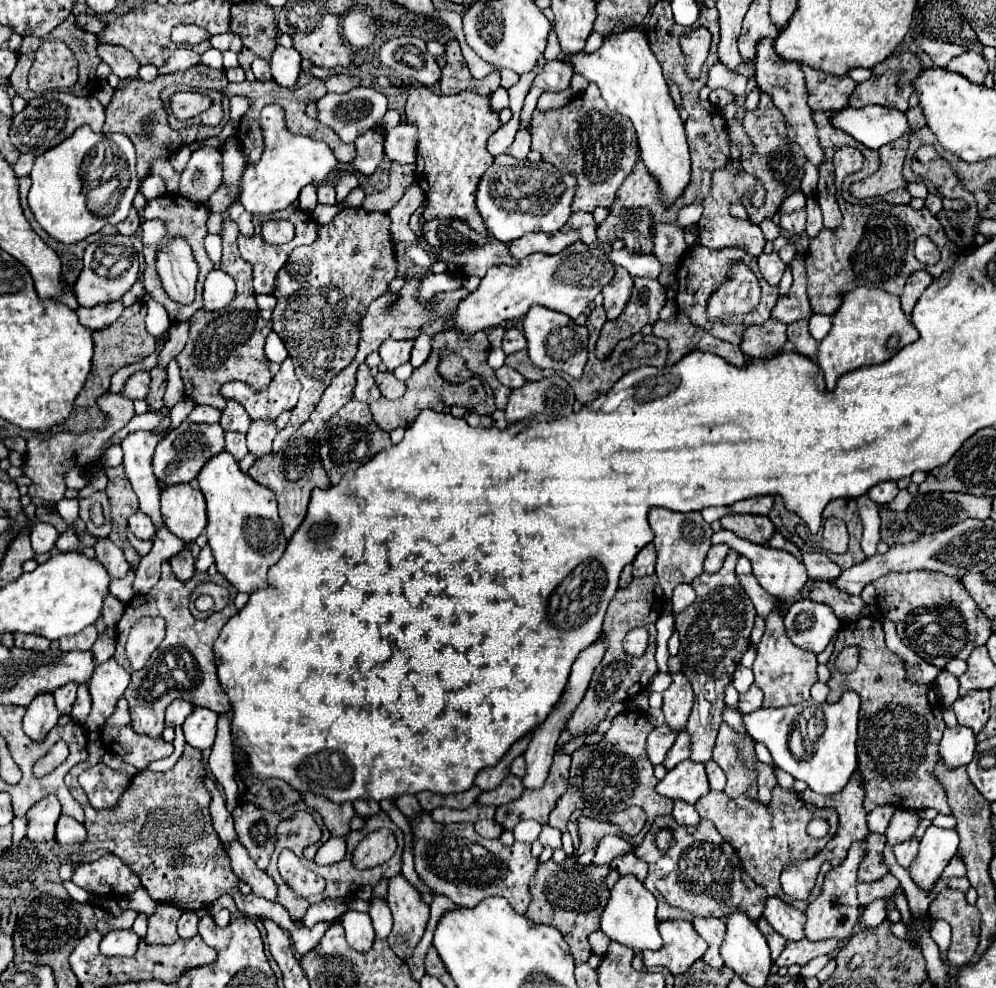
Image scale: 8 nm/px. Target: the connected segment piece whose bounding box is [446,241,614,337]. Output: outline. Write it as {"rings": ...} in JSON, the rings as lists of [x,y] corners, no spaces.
{"rings":[[[580,241],[556,255],[532,253],[516,267],[492,267],[480,281],[480,287],[464,297],[452,315],[448,315],[446,323],[448,329],[454,329],[464,337],[472,337],[476,331],[498,327],[504,321],[524,317],[532,305],[542,305],[576,319],[612,279],[612,275],[614,265],[608,255]]]}

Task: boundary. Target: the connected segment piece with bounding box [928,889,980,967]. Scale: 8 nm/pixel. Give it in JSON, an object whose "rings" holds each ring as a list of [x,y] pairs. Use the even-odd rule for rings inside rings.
{"rings":[[[946,889],[930,905],[932,919],[944,919],[952,927],[952,945],[948,959],[952,965],[962,967],[970,961],[978,947],[980,937],[980,911],[966,901],[964,891]]]}

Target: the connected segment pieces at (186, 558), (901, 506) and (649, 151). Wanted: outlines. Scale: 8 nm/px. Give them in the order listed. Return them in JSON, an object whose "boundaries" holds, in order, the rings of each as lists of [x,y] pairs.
{"boundaries":[[[[186,547],[180,555],[174,555],[170,559],[170,565],[172,565],[172,571],[178,579],[182,579],[182,581],[190,579],[194,573],[194,557],[192,557],[190,547]]],[[[902,489],[888,507],[890,509],[896,509],[896,511],[906,511],[914,503],[914,499],[916,499],[916,495],[912,495],[908,489]]],[[[640,25],[628,27],[620,33],[604,37],[604,43],[594,53],[562,55],[560,61],[570,63],[574,73],[582,75],[590,83],[596,83],[602,91],[608,109],[626,115],[638,133],[640,157],[648,171],[660,183],[662,203],[674,203],[682,195],[690,181],[690,155],[684,133],[684,123],[676,111],[676,105],[668,93],[668,85],[662,77],[662,67],[648,47],[648,37]]]]}

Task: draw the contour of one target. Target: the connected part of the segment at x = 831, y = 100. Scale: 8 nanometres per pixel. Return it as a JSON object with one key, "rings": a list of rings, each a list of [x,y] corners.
{"rings":[[[802,67],[802,71],[806,75],[808,105],[812,111],[832,111],[836,109],[832,105],[848,107],[848,99],[858,85],[852,77],[834,77],[810,67]]]}

